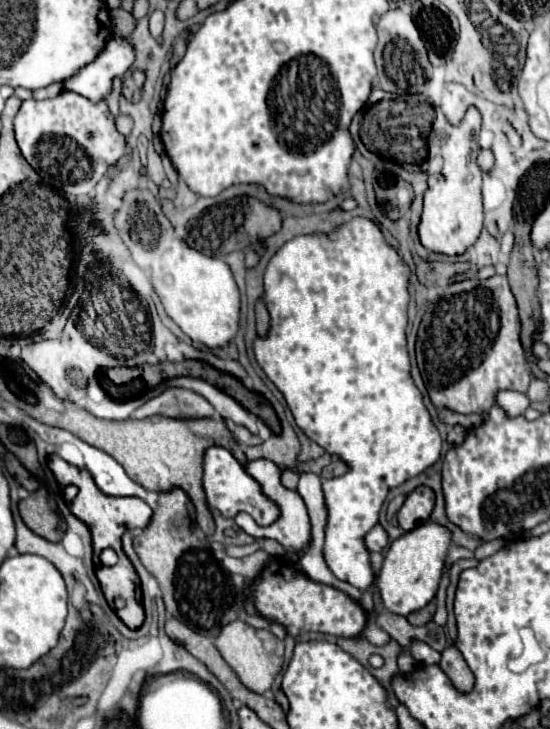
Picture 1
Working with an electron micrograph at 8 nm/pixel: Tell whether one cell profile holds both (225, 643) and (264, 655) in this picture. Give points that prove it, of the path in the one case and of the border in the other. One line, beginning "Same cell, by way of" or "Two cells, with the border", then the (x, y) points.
Same cell, by way of (245, 659)

